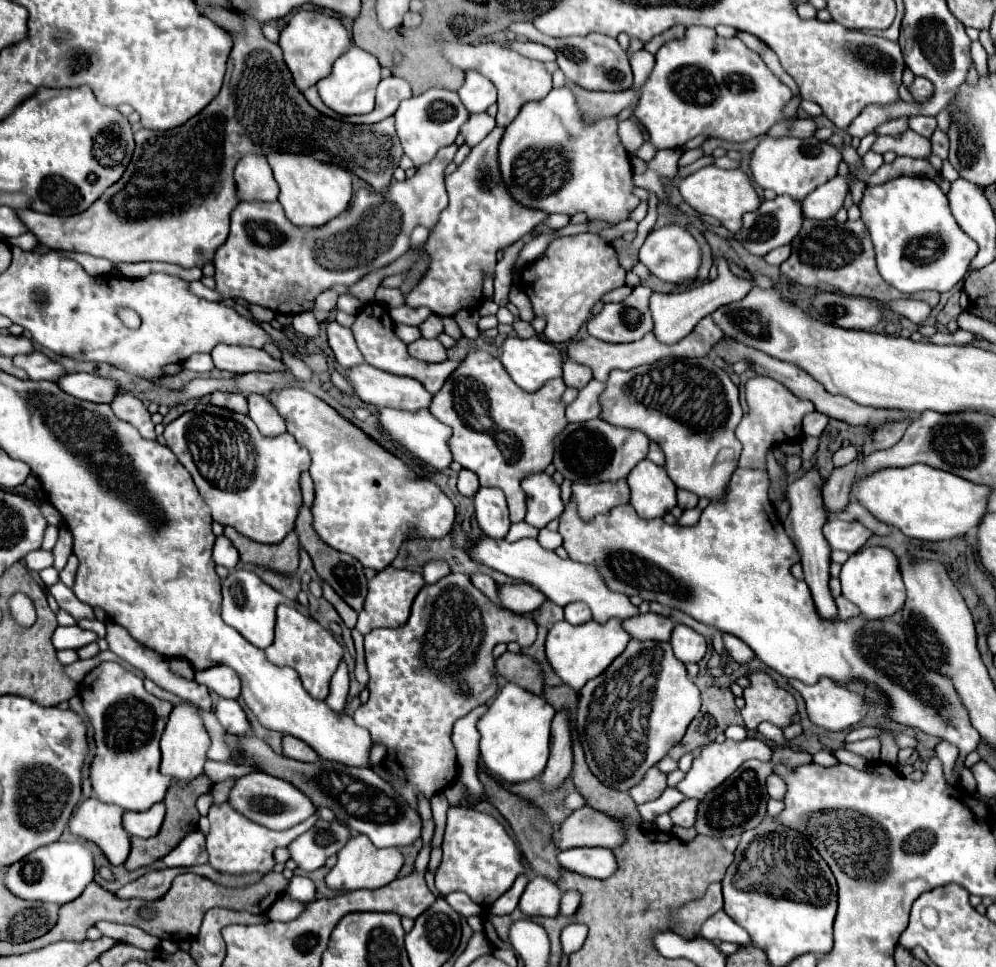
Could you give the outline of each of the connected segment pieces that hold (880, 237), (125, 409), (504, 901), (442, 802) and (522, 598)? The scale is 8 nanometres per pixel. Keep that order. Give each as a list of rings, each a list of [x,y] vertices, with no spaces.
[[[902,175],[882,185],[868,185],[858,207],[862,213],[862,221],[868,227],[874,243],[878,271],[898,291],[916,293],[916,291],[934,289],[938,293],[944,293],[966,277],[968,265],[974,259],[978,245],[958,227],[956,219],[950,215],[950,207],[944,191],[934,181],[926,177]]]
[[[118,395],[112,399],[110,407],[118,419],[134,425],[144,439],[156,439],[154,425],[150,421],[150,413],[138,399],[128,397],[128,395]]]
[[[518,875],[518,879],[514,881],[514,885],[498,901],[494,901],[490,905],[490,913],[502,913],[502,915],[512,913],[516,909],[518,899],[520,899],[520,895],[522,895],[522,891],[524,891],[524,887],[526,887],[528,881],[530,881],[528,875]]]
[[[443,792],[434,795],[430,800],[431,810],[435,822],[434,834],[432,841],[430,841],[430,847],[436,849],[440,847],[443,841],[443,835],[446,826],[447,810],[450,807]]]
[[[512,583],[512,585],[498,585],[498,599],[504,609],[524,615],[536,611],[546,597],[528,583]]]

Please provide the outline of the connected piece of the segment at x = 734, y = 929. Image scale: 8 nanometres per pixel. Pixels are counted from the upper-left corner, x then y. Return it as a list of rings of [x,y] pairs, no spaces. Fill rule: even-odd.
[[[718,911],[716,915],[712,915],[704,921],[704,937],[730,941],[730,943],[738,943],[738,945],[752,943],[750,935],[740,925],[736,925],[724,911]]]

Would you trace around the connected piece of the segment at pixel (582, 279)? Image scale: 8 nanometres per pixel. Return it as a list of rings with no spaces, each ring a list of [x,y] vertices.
[[[582,233],[552,241],[544,259],[524,267],[522,289],[530,297],[534,313],[546,317],[548,325],[544,335],[548,341],[564,343],[578,333],[580,325],[588,319],[592,305],[598,303],[604,293],[624,285],[624,277],[626,271],[618,265],[614,247],[604,243],[598,235]]]

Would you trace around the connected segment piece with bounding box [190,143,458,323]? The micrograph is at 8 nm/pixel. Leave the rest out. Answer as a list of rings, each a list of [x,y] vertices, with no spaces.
[[[456,143],[442,147],[442,151],[438,151],[438,155],[430,163],[426,163],[426,167],[420,167],[414,177],[406,181],[394,181],[384,193],[376,193],[364,187],[358,189],[358,193],[352,197],[348,207],[322,227],[292,225],[286,219],[282,205],[278,201],[240,203],[230,215],[230,235],[214,255],[214,265],[218,265],[214,275],[216,287],[209,289],[201,284],[201,281],[194,281],[190,289],[194,289],[194,295],[208,301],[244,299],[252,305],[266,307],[274,313],[284,313],[284,315],[314,313],[318,323],[328,321],[329,313],[317,311],[314,307],[314,301],[322,291],[336,285],[352,285],[352,281],[360,281],[370,271],[390,265],[392,261],[396,261],[409,250],[410,236],[416,225],[426,225],[428,229],[434,225],[440,211],[448,205],[448,195],[444,187],[444,169],[448,167],[448,163],[452,163],[456,151],[458,151]]]

